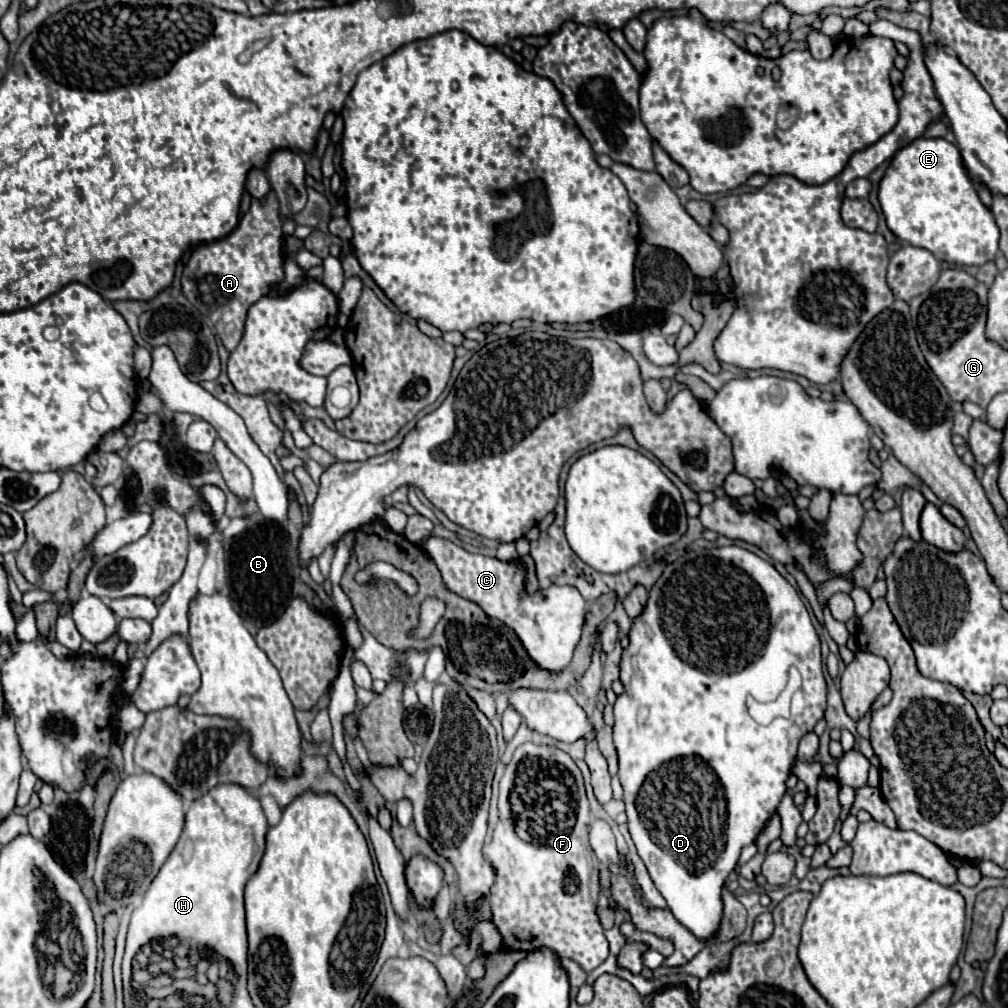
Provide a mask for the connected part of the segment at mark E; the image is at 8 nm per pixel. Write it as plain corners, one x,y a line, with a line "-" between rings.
915,139
911,145
899,149
879,185
879,201
887,227
913,247
923,247
935,253
941,261
955,265
983,265
993,261
999,245
999,229
993,213
981,203
975,183
967,173
959,149
947,139

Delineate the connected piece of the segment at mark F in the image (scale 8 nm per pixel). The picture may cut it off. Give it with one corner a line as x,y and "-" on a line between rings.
523,743
517,747
517,751
513,753
511,763
505,769
505,775
501,777
499,783
499,823
493,831
491,843
483,847
483,857
487,859
487,863
495,869
495,883
491,887
491,911
493,911
493,925
499,929
501,937
503,937
503,945
507,949
519,949
519,951
531,951
537,949
539,945
547,945
553,951
557,951
561,957
573,959
579,965
583,965
583,969
589,973
595,967
599,967
607,955
609,955
609,943
603,935
603,927
597,915
597,893
599,893
599,859
595,857
591,845
589,845
589,825
591,825
591,811
589,811
589,801
585,795
585,785
583,785
583,775
579,771
579,767
575,765
575,761
561,749
557,747
549,747
549,745
535,745
535,743

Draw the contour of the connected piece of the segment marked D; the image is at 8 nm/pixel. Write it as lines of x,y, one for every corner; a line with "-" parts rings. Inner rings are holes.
719,547
719,549
701,549
701,551
687,551
681,555
675,563
667,563
661,577
649,591
647,609
633,621
629,647
623,651
621,657
621,683
625,687
625,693
617,697
615,701
615,725
613,725
613,739
615,749
619,753
619,779
623,783
623,799
627,805
627,817
629,817
629,833
637,845
637,851
657,885
659,893
665,897
669,911
673,917
693,933
701,943
709,943
717,937
721,915
723,915
723,903
721,903
721,889
727,881
729,873
735,869
739,853
745,845
755,843
759,831
765,827
767,819
775,813
783,793
787,791
785,781
791,775
791,767
795,763
797,743
803,733
813,731
815,723
823,717
825,711
825,677
821,669
821,645
819,637
813,629
811,617
797,595
797,591
789,585
785,577
779,575
779,571
765,559
757,557
755,553
743,549
743,547
-
763,665
795,665
801,673
803,685
795,691
795,699
791,701
791,717
777,717
769,725
759,725
745,707
747,693
755,689
755,679
763,675
-
661,795
661,801
655,801
653,797

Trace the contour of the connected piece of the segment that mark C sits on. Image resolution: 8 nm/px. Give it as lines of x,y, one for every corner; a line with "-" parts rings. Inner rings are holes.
431,537
425,541
425,549
441,571
441,577
453,593
477,603
489,617
503,621
523,641
529,657
543,669
559,671
571,663
573,649
579,643
585,623
587,603
575,587
551,585
551,589
527,595
523,591
525,571
519,563
503,563
499,559
471,555
451,541

